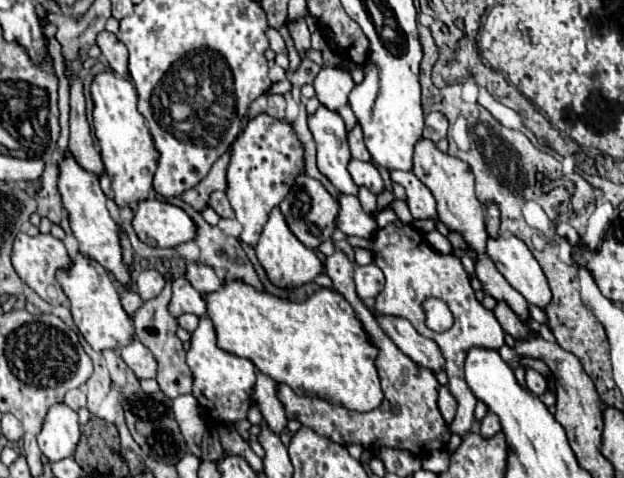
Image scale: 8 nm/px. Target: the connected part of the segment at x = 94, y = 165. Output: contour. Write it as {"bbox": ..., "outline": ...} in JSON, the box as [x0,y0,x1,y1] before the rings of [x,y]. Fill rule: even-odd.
{"bbox":[68,78,104,178],"outline":[[[74,78],[70,86],[70,144],[68,144],[68,150],[84,170],[94,172],[94,176],[98,178],[102,176],[104,164],[92,144],[90,126],[84,114],[84,94],[82,94],[80,78]]]}

